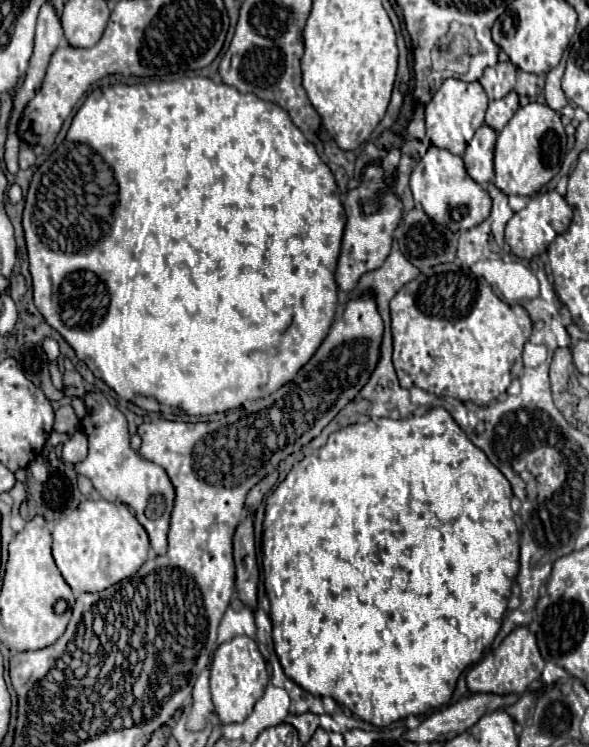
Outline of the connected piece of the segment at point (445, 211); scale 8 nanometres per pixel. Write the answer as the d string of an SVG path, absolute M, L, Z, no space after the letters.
M431 145L423 159L418 162L410 176L410 190L414 201L421 203L423 211L443 227L449 227L455 233L455 225L459 229L471 229L485 221L491 211L489 193L475 183L459 155L453 155L445 149Z

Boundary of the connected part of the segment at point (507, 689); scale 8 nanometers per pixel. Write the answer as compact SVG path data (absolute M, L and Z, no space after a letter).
M517 627L517 631L511 631L503 643L487 653L477 665L473 665L467 673L467 687L471 693L493 693L493 695L521 695L529 689L533 681L541 677L541 671L545 667L545 661L541 659L541 653L537 649L535 635L527 627Z

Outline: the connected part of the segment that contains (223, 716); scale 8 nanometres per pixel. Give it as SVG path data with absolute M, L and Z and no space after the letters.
M239 635L227 643L221 643L211 663L211 695L219 719L223 723L243 723L253 713L255 703L263 697L267 681L265 659L251 637Z

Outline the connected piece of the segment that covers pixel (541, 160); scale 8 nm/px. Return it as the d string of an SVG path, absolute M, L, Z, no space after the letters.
M531 101L525 107L519 107L517 113L513 115L513 119L501 129L501 133L497 137L497 145L495 145L495 185L501 191L505 191L507 195L511 195L511 193L523 195L523 197L535 195L541 187L545 187L559 173L565 139L567 139L567 135L565 135L565 127L561 123L561 117L549 105Z

